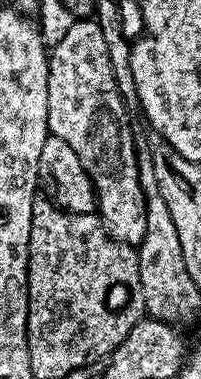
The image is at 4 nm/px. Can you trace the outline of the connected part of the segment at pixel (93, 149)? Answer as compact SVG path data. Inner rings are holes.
M75 20L72 28L68 28L64 38L60 40L49 51L50 71L48 72L48 131L53 137L64 140L80 156L80 164L90 173L90 178L94 182L94 193L96 195L96 210L100 215L110 236L117 238L119 242L126 242L132 247L137 247L138 243L144 240L146 231L146 197L140 184L138 175L138 153L134 151L134 131L135 127L130 126L131 115L126 112L126 105L116 88L116 76L112 76L112 60L108 60L108 48L104 45L104 32L100 32L97 21L94 20Z

